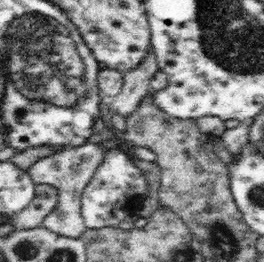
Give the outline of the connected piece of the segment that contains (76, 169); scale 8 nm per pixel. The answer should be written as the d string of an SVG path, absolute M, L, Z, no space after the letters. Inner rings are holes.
M86 142L80 147L66 148L52 156L44 157L27 169L34 183L48 184L59 191L57 206L44 218L42 227L67 238L81 237L87 228L81 214L81 195L104 157L104 149L100 144Z

